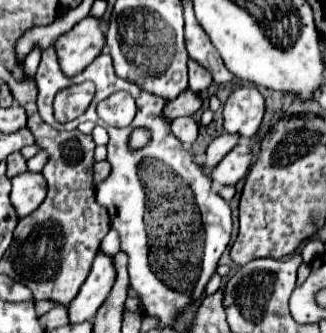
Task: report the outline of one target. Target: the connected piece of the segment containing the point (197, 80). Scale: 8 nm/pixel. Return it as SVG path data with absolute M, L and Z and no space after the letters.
M189 59L187 65L189 65L189 89L193 93L201 93L201 91L209 89L209 85L213 83L211 73L203 65L193 61L193 59Z

